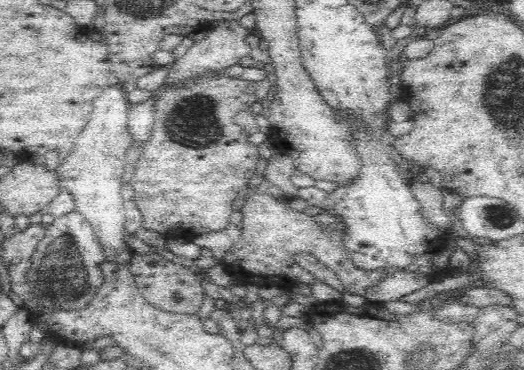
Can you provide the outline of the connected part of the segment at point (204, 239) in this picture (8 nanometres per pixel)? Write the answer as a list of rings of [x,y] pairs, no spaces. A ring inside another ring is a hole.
[[[235,211],[231,214],[229,225],[223,231],[192,235],[188,240],[199,245],[199,247],[211,249],[214,258],[219,261],[239,241],[241,232],[241,211]]]

